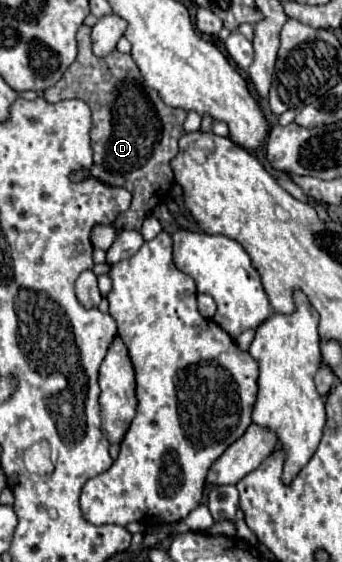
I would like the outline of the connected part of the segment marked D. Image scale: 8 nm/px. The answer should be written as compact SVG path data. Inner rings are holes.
M90 28L78 30L78 56L76 62L64 72L60 82L44 92L46 102L60 102L66 98L80 98L92 110L92 150L94 166L86 172L72 174L72 180L94 176L102 182L122 186L132 194L132 204L122 212L114 226L120 230L140 230L146 212L164 202L174 178L170 160L178 154L178 140L184 134L186 112L162 104L160 96L144 86L144 78L130 54L112 50L104 58L92 54ZM164 122L164 132L162 132Z

